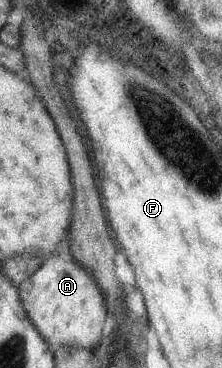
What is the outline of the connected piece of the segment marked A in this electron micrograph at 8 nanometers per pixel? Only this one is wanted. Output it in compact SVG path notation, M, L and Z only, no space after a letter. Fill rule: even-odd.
M58 253L48 256L17 288L26 316L50 348L67 345L92 349L97 346L106 320L103 293L74 258L64 260Z

